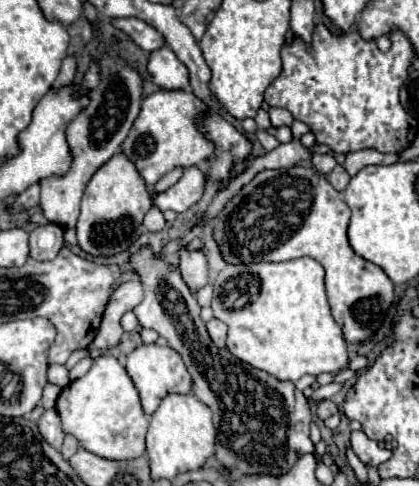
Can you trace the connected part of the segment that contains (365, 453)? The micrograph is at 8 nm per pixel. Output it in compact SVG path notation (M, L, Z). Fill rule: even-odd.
M352 431L350 443L352 443L354 453L360 457L360 461L366 465L372 465L372 467L378 467L380 463L384 463L392 455L392 451L382 449L382 447L378 447L376 441L368 439L364 431Z

